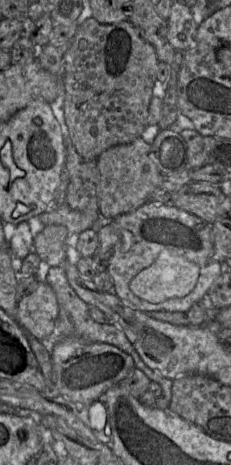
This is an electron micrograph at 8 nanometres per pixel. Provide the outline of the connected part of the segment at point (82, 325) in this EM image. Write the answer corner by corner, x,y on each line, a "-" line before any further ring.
63,266
50,267
45,282
49,284
55,292
59,307
58,318
56,320
55,328
52,334
53,344
56,344
66,337
76,337
90,340
91,342
107,343
113,345
121,349
125,353
129,354
133,359
135,368
141,370
151,381
158,383
163,391
162,396
167,401
171,400
173,380
166,378
162,376
159,372
149,368
142,361
139,354
120,327
110,323
97,323
91,318
89,314
90,306
85,303
69,285

